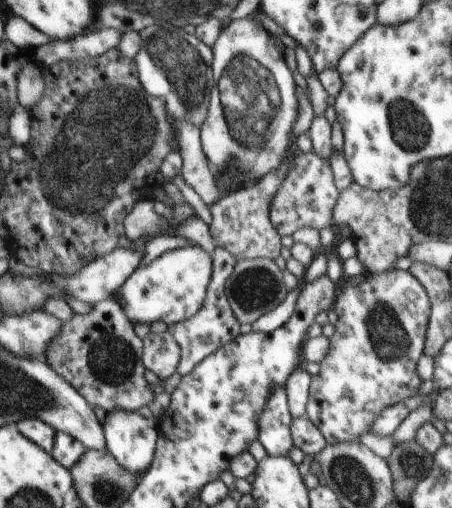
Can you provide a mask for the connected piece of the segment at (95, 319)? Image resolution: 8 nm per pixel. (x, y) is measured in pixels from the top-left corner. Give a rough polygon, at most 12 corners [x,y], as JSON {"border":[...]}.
{"border":[[112,298],[44,352],[106,413],[152,404],[142,340]]}

